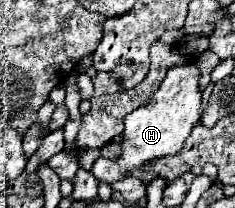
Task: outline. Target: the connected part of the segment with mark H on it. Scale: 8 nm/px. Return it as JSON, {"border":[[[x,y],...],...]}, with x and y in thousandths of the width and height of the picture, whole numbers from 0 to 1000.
{"border":[[[834,308],[723,327],[681,423],[647,452],[647,471],[536,558],[528,644],[511,683],[519,702],[511,750],[494,769],[417,760],[391,798],[391,837],[426,846],[426,875],[477,885],[494,865],[553,846],[570,817],[596,817],[655,769],[681,769],[698,750],[740,750],[774,712],[783,673],[800,663],[809,625],[826,615],[826,596],[851,577],[860,548],[851,538],[860,452],[843,442],[843,365],[851,346]]]}

